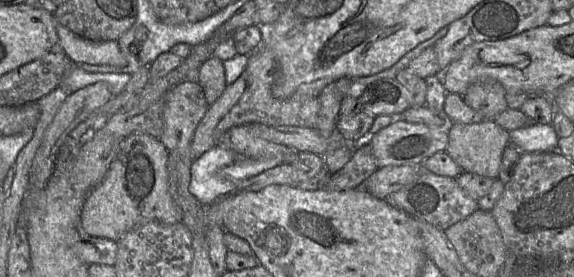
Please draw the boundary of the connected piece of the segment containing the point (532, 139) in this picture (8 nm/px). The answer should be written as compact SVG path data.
M531 123L510 131L510 143L521 153L558 151L558 140L552 124Z

